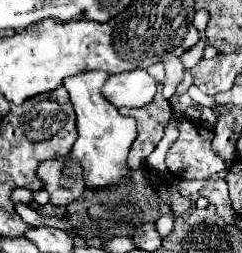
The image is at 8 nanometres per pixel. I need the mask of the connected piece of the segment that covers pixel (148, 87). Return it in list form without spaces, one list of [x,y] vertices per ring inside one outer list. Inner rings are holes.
[[[131,70],[115,74],[103,86],[105,98],[113,102],[117,108],[145,106],[153,100],[155,90],[157,90],[157,80],[147,70]]]

